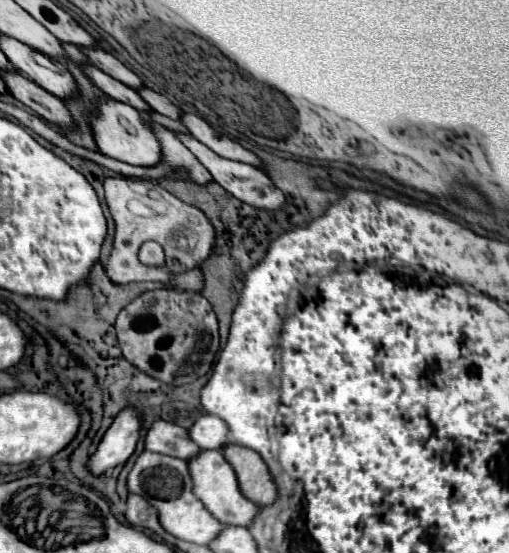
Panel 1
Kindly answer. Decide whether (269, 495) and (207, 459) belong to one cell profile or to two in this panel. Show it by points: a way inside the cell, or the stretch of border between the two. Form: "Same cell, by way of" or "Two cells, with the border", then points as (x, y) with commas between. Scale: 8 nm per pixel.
Two cells, with the border (220, 450), (227, 463), (231, 465), (235, 472), (240, 492), (249, 501), (261, 507)

